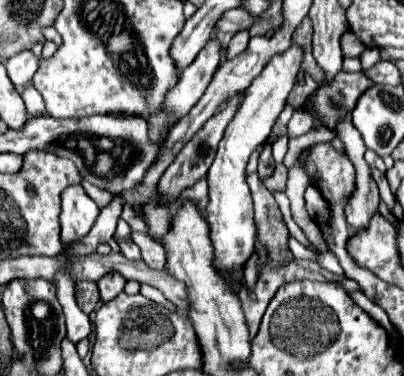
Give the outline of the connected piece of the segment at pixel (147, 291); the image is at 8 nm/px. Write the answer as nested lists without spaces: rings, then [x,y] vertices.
[[[142,284],[140,288],[140,293],[146,298],[158,303],[164,304],[164,306],[168,306],[168,308],[172,308],[172,310],[176,310],[172,304],[168,304],[168,300],[164,297],[164,295],[156,288],[153,288],[147,284]]]

